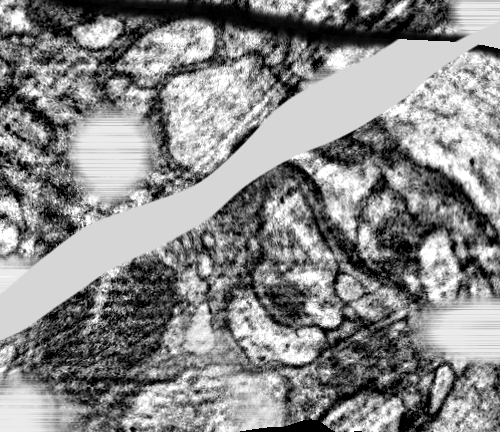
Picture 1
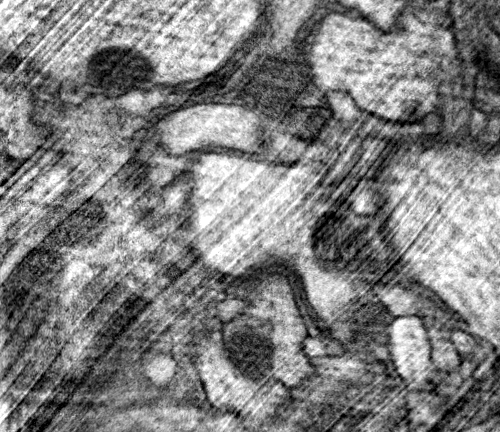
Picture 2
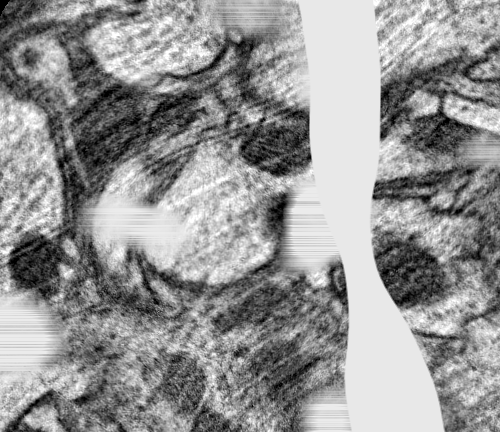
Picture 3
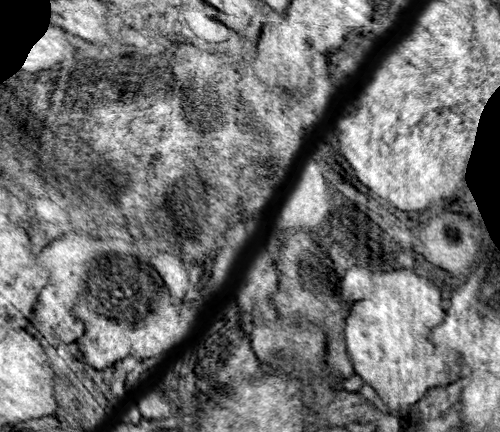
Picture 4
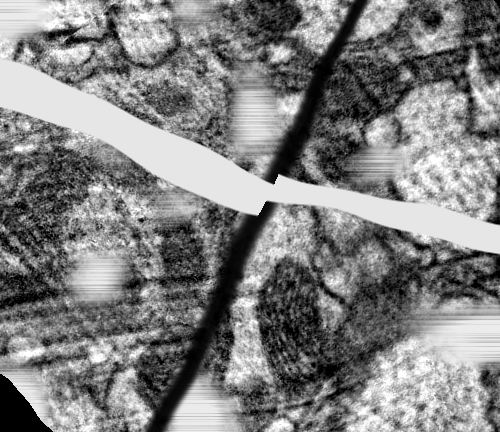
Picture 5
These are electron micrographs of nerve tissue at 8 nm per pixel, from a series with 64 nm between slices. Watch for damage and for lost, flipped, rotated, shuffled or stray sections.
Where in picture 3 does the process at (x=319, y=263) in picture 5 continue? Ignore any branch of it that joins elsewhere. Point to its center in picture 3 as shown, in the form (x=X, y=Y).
(x=235, y=126)

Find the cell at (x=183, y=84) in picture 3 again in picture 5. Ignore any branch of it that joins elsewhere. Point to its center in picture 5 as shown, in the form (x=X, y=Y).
(x=381, y=133)

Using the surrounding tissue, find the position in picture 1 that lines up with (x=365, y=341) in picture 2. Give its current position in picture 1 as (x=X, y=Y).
(x=398, y=273)

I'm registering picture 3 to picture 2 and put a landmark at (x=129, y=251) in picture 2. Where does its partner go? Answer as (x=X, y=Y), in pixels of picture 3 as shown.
(x=213, y=349)

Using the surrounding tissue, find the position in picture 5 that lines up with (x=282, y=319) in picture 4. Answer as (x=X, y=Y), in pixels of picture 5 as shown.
(x=336, y=245)

